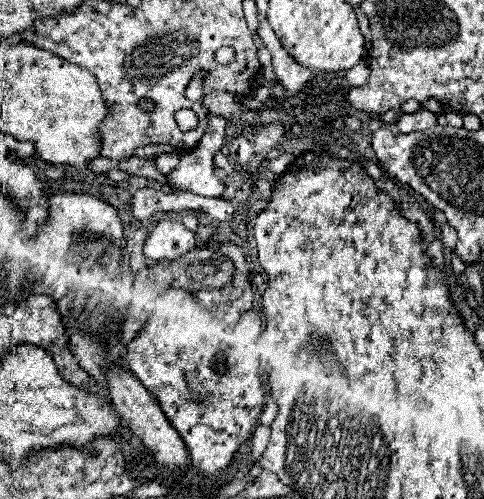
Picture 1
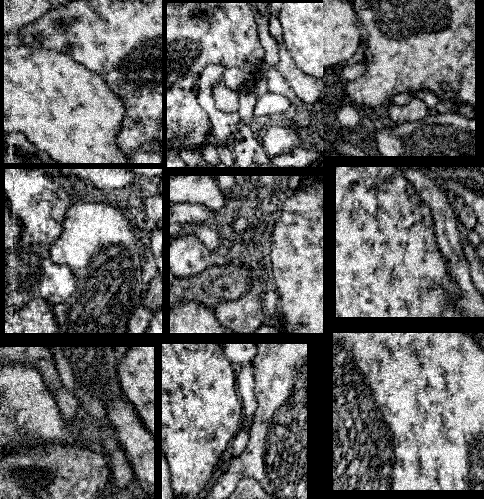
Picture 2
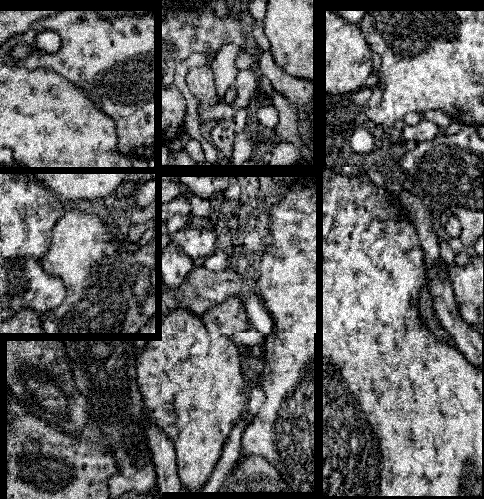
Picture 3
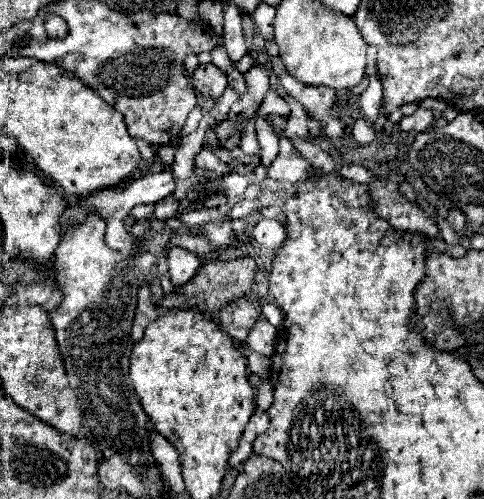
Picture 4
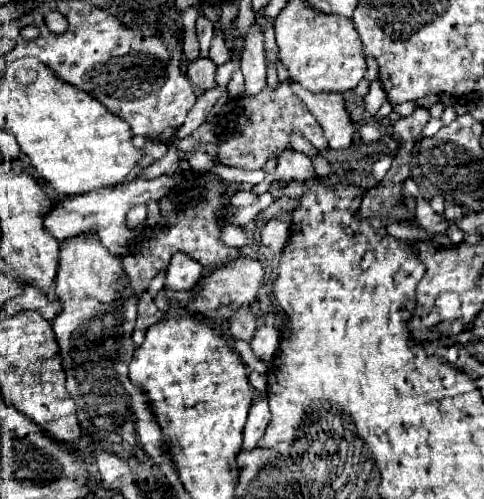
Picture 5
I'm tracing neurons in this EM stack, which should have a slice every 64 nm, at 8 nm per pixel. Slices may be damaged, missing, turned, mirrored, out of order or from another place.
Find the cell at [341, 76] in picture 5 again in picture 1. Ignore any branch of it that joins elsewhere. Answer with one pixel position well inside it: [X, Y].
[314, 23]

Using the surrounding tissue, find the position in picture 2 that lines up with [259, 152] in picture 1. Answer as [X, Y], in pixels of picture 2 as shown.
[269, 157]

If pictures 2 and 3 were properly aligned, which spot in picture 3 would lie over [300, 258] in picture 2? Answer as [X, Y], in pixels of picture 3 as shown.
[285, 259]

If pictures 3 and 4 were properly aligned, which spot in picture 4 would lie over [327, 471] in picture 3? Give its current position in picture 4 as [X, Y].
[330, 475]

